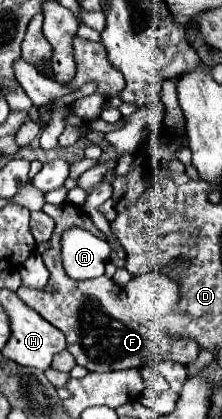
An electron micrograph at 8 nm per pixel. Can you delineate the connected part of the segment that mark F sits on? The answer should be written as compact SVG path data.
M45 203L43 211L53 217L55 229L49 239L49 249L43 253L43 263L49 269L49 285L47 289L33 289L33 287L19 287L17 295L25 305L35 309L41 317L45 317L53 327L63 331L67 337L67 351L75 357L79 365L89 371L113 371L113 369L129 369L129 367L145 367L159 359L173 359L182 365L187 365L197 359L199 343L191 337L178 338L173 343L166 336L159 325L160 319L145 319L139 315L127 299L125 287L134 277L125 268L118 268L112 277L97 277L89 281L73 281L65 275L61 267L59 255L59 237L65 227L79 225L91 231L97 237L105 237L103 231L95 227L95 223L83 213L81 207L73 203L63 205L49 205Z

